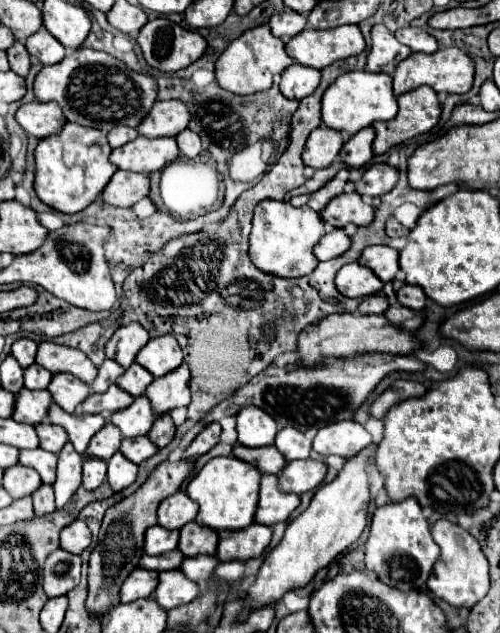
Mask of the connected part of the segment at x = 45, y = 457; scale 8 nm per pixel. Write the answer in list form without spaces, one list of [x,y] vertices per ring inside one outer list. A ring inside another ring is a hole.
[[[40,447],[32,451],[20,451],[20,463],[26,467],[32,467],[40,473],[42,483],[54,483],[56,479],[56,461],[58,457],[50,451],[44,451]]]

